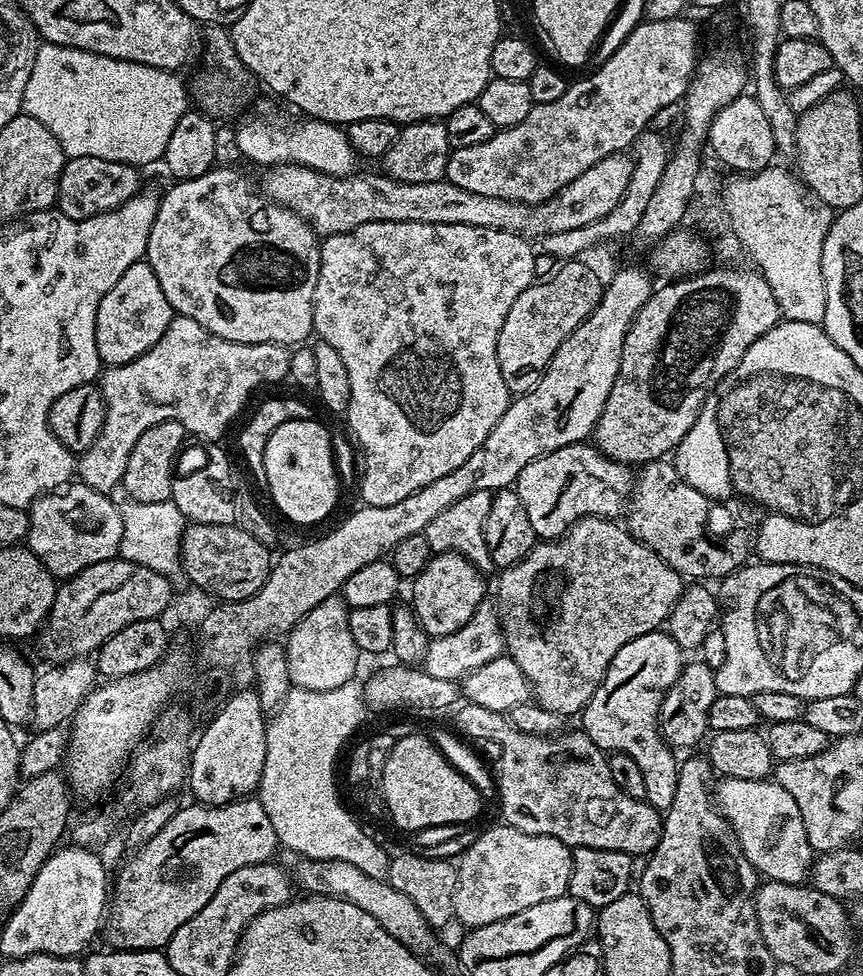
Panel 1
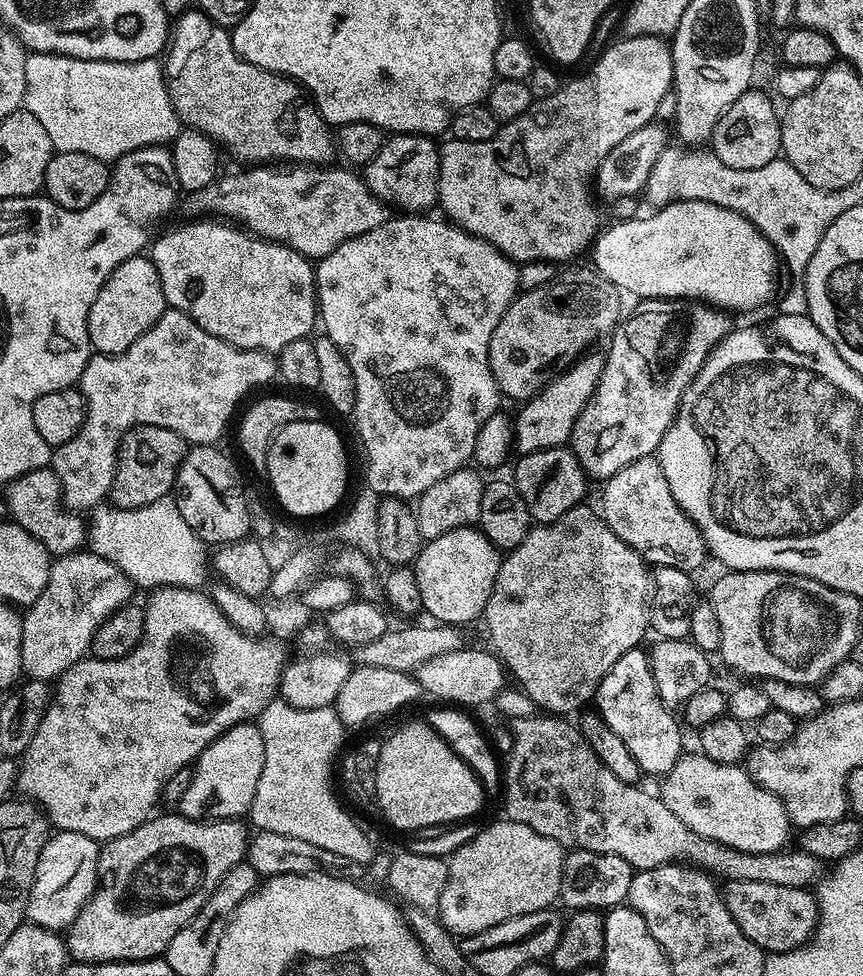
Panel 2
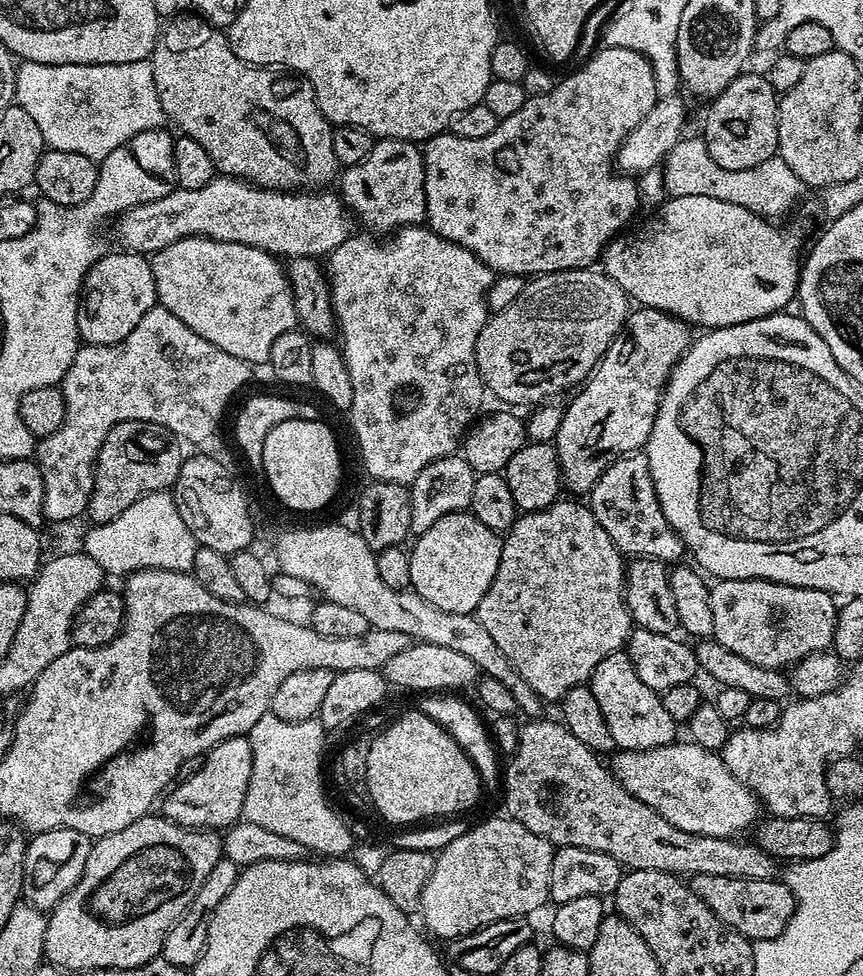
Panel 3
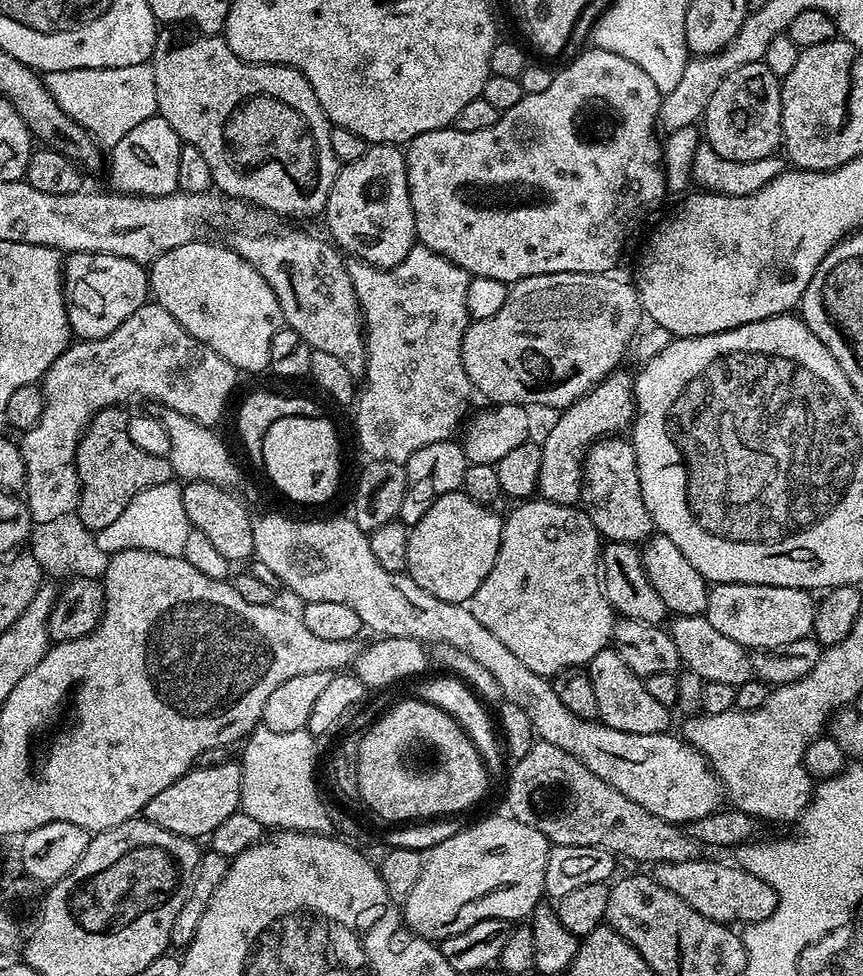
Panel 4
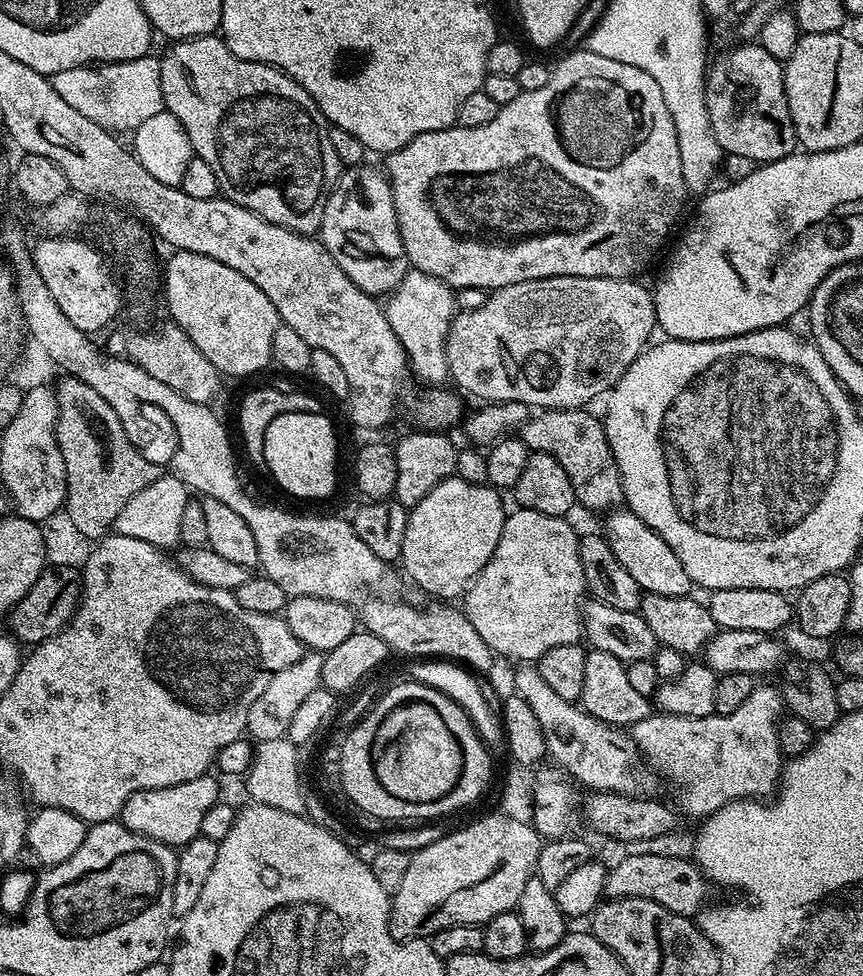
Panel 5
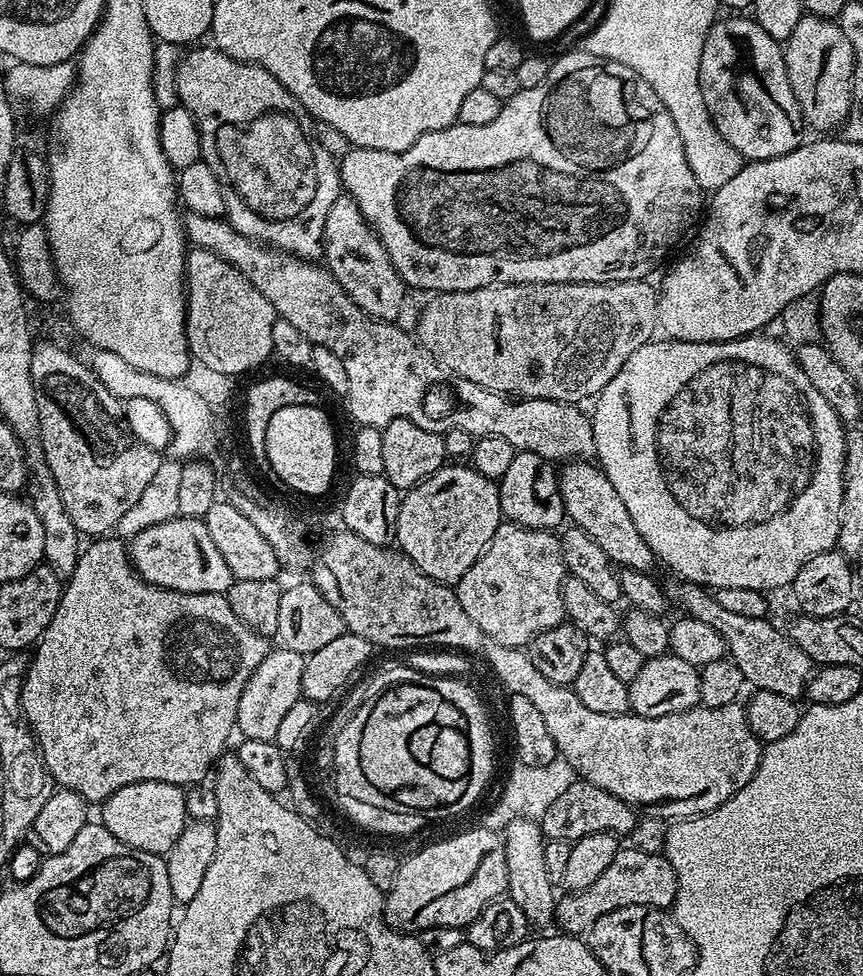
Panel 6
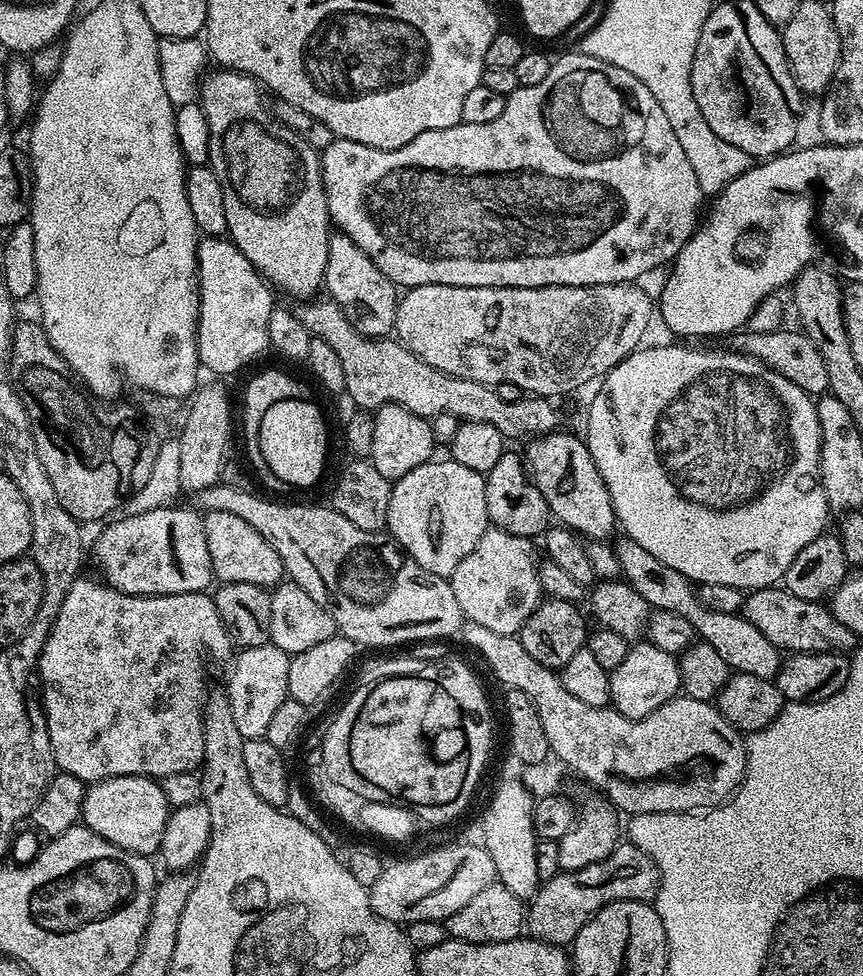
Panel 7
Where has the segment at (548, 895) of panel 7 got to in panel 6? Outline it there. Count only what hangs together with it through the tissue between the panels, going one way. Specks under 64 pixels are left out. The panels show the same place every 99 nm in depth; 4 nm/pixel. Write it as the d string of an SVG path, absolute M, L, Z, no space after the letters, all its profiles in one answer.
M621 847L620 853L606 866L598 882L586 886L580 892L569 891L568 896L561 895L556 902L554 924L564 934L584 934L610 910L622 906L650 906L651 908L671 909L676 901L678 878L670 862L659 851L643 852L640 848Z

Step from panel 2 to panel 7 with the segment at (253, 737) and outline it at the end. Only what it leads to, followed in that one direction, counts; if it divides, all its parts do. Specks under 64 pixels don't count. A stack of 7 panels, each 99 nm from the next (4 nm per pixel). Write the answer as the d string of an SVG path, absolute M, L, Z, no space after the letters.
M115 776L87 785L80 811L84 827L122 850L151 857L159 853L170 805L159 783L150 776Z

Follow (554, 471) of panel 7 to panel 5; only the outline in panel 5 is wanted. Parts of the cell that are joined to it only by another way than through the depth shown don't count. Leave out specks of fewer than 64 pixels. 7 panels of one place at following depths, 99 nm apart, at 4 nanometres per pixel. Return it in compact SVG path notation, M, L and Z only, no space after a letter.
M626 506L611 509L607 516L608 521L602 529L603 535L614 550L618 562L622 562L622 566L630 570L634 582L638 582L641 593L666 594L666 598L678 598L693 591L694 585L690 574L686 574L686 566L682 566L678 554L674 554L674 550L666 546L666 538L662 538L662 534L650 530L650 526L646 526L646 522L642 522L642 518L638 518L638 514L634 514Z

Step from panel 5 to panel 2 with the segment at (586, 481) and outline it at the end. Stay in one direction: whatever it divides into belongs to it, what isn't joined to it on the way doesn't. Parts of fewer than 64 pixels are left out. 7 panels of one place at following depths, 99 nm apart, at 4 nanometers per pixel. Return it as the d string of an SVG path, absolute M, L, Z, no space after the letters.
M655 455L622 466L618 474L603 481L602 488L604 493L600 496L598 511L606 526L649 565L696 574L704 559L709 559L708 545L696 523L680 508L674 494L670 494L670 482L666 482L666 474L662 474L662 466Z

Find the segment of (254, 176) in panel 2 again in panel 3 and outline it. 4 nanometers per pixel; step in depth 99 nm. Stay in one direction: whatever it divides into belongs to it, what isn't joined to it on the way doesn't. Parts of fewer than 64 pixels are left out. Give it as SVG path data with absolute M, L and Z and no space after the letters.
M217 175L215 180L202 186L202 190L177 186L162 198L127 208L115 221L116 232L124 239L125 249L141 254L161 252L182 238L205 236L211 240L254 246L277 258L324 258L350 235L349 209L345 201L333 192L279 192L276 188L262 188L247 180Z

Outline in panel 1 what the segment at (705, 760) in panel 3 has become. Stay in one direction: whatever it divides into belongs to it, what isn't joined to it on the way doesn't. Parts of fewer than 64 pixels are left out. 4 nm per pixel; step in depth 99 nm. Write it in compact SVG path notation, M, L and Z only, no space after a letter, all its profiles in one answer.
M726 776L719 782L721 784L717 783L714 788L719 810L728 820L728 825L734 830L746 858L756 867L757 873L768 880L803 885L810 876L814 850L806 838L806 826L802 823L802 813L799 812L794 797L788 791L782 790L782 786L772 778L751 780Z

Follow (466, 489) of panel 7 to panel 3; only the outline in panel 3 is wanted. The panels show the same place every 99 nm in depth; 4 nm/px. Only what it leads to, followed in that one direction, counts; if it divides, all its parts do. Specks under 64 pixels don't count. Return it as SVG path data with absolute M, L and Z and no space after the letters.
M465 510L438 518L430 530L419 533L415 539L416 545L411 545L408 554L410 585L414 591L439 610L473 615L482 598L486 598L494 574L498 574L504 545L501 533L483 525L471 511Z

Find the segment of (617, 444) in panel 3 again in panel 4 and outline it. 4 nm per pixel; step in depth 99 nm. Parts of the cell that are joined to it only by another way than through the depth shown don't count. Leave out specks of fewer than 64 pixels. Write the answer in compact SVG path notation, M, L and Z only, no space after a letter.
M624 371L613 372L597 388L591 388L586 403L569 404L557 415L560 417L553 422L548 437L540 444L542 466L538 470L538 492L543 499L554 504L575 505L580 500L584 485L584 453L590 441L623 433L620 431L629 427L630 405L634 400L634 376L631 371Z

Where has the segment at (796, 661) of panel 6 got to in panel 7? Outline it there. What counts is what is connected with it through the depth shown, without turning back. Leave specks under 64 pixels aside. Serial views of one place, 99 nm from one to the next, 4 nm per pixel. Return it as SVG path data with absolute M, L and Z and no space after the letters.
M620 538L620 541L615 541L614 547L623 579L634 590L638 590L642 598L646 598L649 609L682 614L682 618L686 618L686 622L690 622L690 626L696 630L697 637L703 643L714 646L733 673L745 672L767 680L772 680L780 673L781 649L776 648L774 642L770 642L770 638L766 638L766 634L754 626L754 622L750 622L743 614L722 614L718 610L705 608L693 581L678 574L674 566L658 562L658 558L654 558L650 550L642 550L638 542Z

